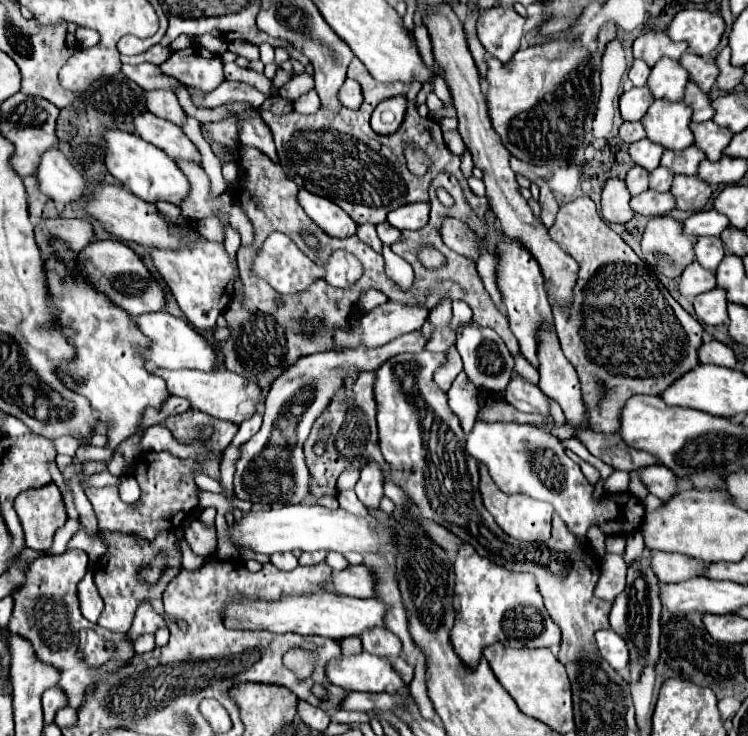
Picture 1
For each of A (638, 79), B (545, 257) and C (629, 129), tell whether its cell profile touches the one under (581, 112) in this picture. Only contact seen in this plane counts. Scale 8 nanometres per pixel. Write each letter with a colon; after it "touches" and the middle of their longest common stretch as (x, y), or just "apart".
A: apart
B: touches (493, 127)
C: apart

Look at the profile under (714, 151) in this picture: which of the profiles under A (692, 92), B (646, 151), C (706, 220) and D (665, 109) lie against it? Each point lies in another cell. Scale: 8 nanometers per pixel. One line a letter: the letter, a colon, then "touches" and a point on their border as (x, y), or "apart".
A: touches (702, 120)
B: apart
C: apart
D: touches (693, 133)

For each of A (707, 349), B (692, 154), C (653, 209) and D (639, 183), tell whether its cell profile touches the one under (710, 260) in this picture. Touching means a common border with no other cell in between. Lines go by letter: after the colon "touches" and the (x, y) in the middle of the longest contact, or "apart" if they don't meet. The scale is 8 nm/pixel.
A: apart
B: apart
C: apart
D: apart

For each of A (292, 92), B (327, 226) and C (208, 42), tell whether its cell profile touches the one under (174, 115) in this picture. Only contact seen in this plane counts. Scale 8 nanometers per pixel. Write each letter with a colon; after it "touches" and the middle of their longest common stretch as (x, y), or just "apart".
A: apart
B: apart
C: apart

